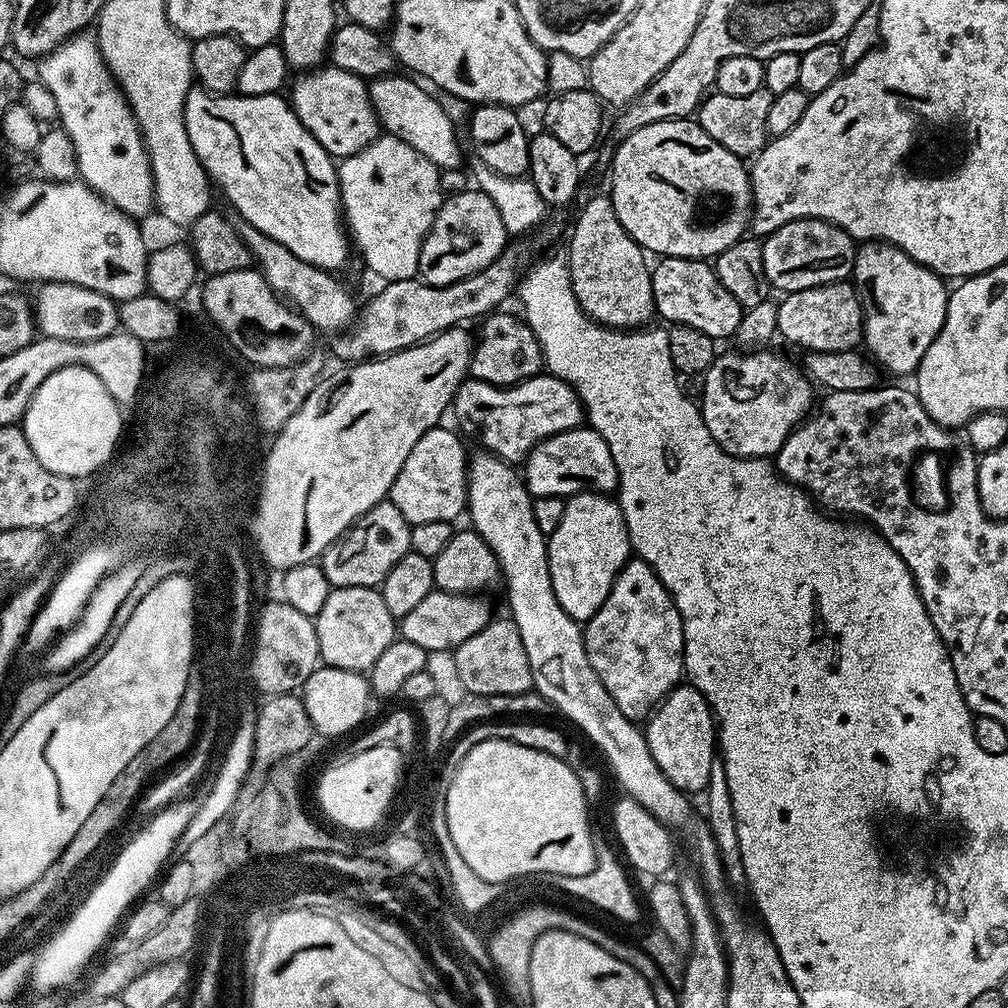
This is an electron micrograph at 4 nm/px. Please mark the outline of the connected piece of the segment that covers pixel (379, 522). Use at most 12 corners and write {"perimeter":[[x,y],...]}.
{"perimeter":[[385,498],[327,548],[332,588],[375,588],[410,551]]}

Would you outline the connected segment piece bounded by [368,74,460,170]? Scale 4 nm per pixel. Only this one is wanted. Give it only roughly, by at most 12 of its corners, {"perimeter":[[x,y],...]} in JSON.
{"perimeter":[[411,75],[379,76],[381,129],[435,168],[460,164],[458,128]]}

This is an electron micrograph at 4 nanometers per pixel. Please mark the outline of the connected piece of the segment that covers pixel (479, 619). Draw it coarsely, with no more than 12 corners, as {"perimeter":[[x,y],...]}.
{"perimeter":[[433,590],[399,617],[403,639],[454,650],[494,612],[480,594]]}

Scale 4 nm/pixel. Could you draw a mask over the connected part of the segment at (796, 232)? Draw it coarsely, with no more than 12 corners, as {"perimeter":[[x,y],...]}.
{"perimeter":[[828,220],[763,237],[780,294],[847,281],[857,241]]}

